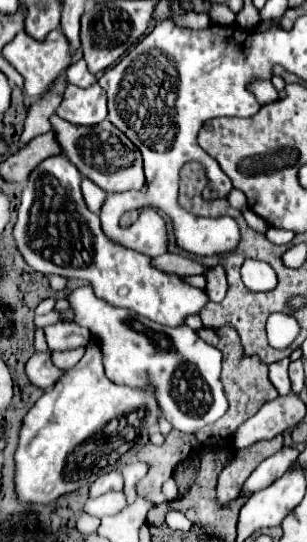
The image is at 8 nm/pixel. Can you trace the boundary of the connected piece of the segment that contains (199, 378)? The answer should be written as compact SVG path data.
M90 285L74 289L68 301L76 311L76 323L98 335L106 377L118 385L132 387L140 387L140 377L148 379L156 387L160 409L174 429L196 435L202 427L218 421L226 413L228 401L220 383L222 353L204 343L188 325L164 327L130 309L116 309L108 301L94 297Z

